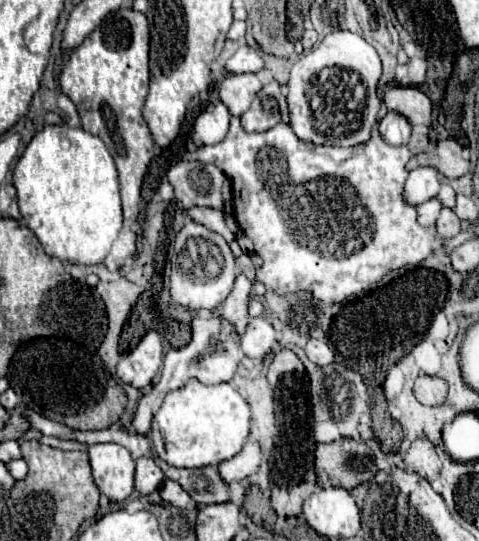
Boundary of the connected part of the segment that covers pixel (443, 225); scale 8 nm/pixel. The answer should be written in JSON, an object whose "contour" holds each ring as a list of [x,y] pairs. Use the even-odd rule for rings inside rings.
{"contour":[[[443,208],[437,218],[437,234],[443,238],[453,238],[461,232],[461,220],[451,208]]]}

